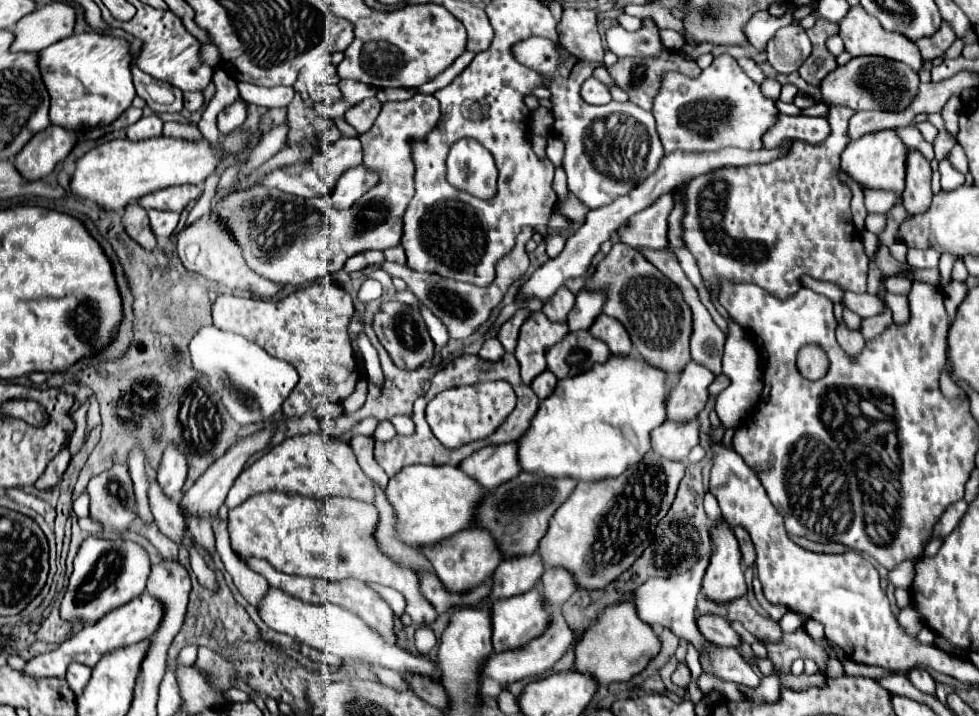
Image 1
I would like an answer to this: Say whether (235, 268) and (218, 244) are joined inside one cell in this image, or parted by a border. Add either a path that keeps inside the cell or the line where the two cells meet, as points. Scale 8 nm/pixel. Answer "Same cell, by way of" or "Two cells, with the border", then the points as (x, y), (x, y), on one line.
Same cell, by way of (224, 257)

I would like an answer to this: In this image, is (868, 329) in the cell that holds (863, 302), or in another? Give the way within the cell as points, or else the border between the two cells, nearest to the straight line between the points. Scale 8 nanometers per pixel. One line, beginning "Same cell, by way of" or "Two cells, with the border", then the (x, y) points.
Two cells, with the border (862, 318), (874, 317), (882, 313), (884, 307), (880, 302), (880, 298)

